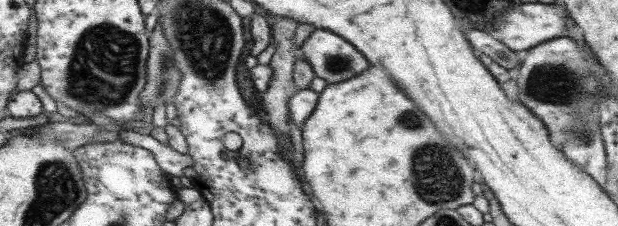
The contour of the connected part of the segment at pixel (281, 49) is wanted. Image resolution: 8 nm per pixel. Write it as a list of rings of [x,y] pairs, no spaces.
[[[282,17],[280,22],[276,22],[274,26],[271,27],[271,36],[274,37],[273,42],[275,42],[276,51],[269,65],[273,67],[274,78],[268,85],[268,88],[262,93],[264,112],[267,113],[267,120],[272,123],[272,127],[276,127],[277,134],[282,137],[282,140],[290,143],[290,126],[288,125],[289,107],[287,105],[290,98],[298,92],[295,87],[293,74],[294,63],[299,54],[299,50],[295,47],[295,42],[293,41],[299,23],[292,19],[293,18],[290,17]]]

